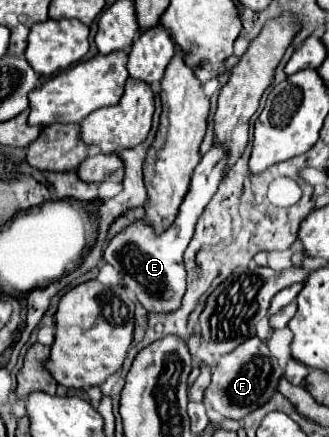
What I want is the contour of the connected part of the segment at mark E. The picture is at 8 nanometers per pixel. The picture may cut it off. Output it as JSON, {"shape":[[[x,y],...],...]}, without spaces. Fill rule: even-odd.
{"shape":[[[213,146],[197,164],[189,190],[185,194],[185,202],[181,202],[181,210],[177,210],[177,218],[173,226],[157,234],[153,226],[149,226],[147,218],[139,218],[127,224],[119,234],[115,234],[107,248],[105,260],[123,276],[123,282],[129,290],[133,290],[137,302],[145,306],[147,312],[171,312],[181,304],[181,296],[185,294],[185,268],[183,268],[183,252],[193,236],[195,224],[201,218],[205,204],[217,192],[219,182],[223,180],[227,152],[223,148]]]}

